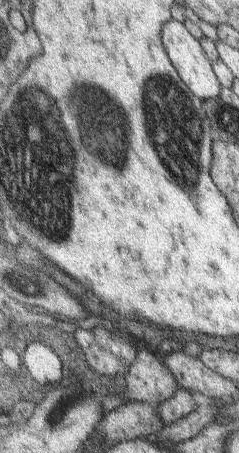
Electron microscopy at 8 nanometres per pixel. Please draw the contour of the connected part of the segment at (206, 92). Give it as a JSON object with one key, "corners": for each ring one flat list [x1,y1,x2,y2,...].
{"corners":[[170,20,163,27,163,42,184,83,201,101,216,99,223,93,220,79,202,43,183,22]]}

